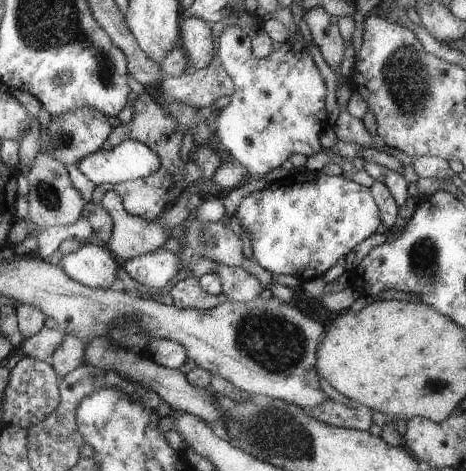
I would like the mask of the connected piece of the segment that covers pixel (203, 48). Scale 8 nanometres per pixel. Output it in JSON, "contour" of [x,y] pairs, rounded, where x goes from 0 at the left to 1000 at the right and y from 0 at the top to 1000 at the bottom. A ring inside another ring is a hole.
{"contour":[[[399,34],[388,47],[388,102],[403,117],[408,136],[423,146],[455,138],[457,123],[464,123],[453,59],[440,42],[412,34]]]}

